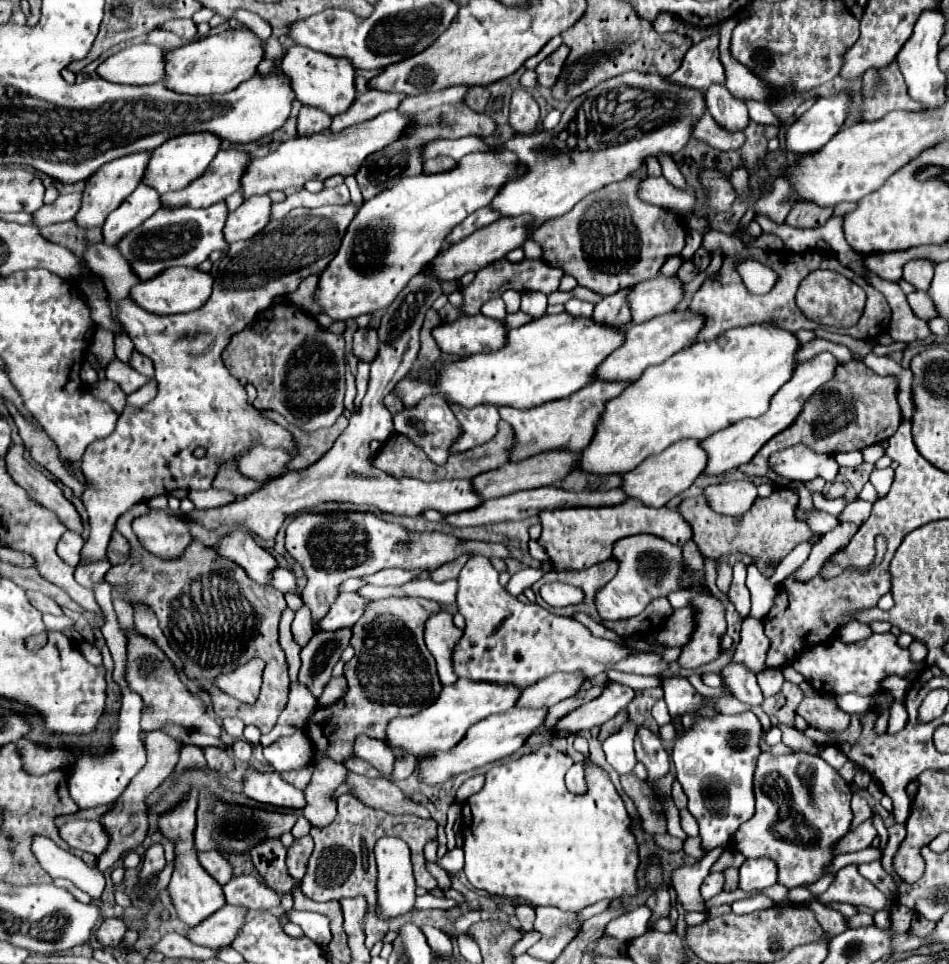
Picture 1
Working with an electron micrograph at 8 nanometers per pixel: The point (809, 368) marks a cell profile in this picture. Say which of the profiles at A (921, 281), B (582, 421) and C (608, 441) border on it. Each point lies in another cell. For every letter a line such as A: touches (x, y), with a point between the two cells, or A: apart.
A: apart
B: apart
C: touches (760, 414)

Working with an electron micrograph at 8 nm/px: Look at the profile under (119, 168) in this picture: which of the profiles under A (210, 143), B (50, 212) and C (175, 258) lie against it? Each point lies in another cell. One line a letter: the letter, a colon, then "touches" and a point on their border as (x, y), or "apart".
A: touches (146, 166)
B: touches (80, 206)
C: apart

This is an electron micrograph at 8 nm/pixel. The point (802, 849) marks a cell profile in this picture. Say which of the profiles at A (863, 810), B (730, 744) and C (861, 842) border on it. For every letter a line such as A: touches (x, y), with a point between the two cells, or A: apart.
A: touches (851, 810)
B: touches (754, 800)
C: touches (840, 841)

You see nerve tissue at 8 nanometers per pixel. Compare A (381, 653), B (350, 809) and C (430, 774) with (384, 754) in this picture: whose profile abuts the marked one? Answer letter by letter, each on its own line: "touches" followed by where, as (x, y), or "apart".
A: touches (364, 736)
B: apart
C: apart

